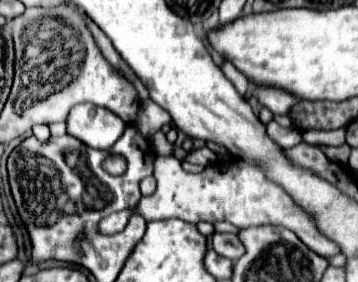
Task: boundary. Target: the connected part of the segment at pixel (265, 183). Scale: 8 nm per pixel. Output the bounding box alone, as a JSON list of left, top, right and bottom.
[137,155,341,259]

